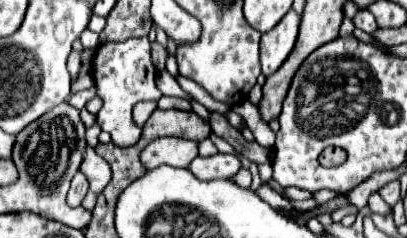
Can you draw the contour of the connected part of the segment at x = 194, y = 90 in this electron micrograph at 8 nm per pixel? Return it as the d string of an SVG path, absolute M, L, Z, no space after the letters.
M177 74L175 76L175 80L179 82L179 86L193 98L193 100L197 100L199 104L203 104L205 108L209 108L209 110L219 110L221 114L227 114L229 110L231 110L231 106L229 104L223 104L223 102L217 102L217 100L213 100L197 82L193 82L193 80L187 80L185 76L181 76L181 74Z

